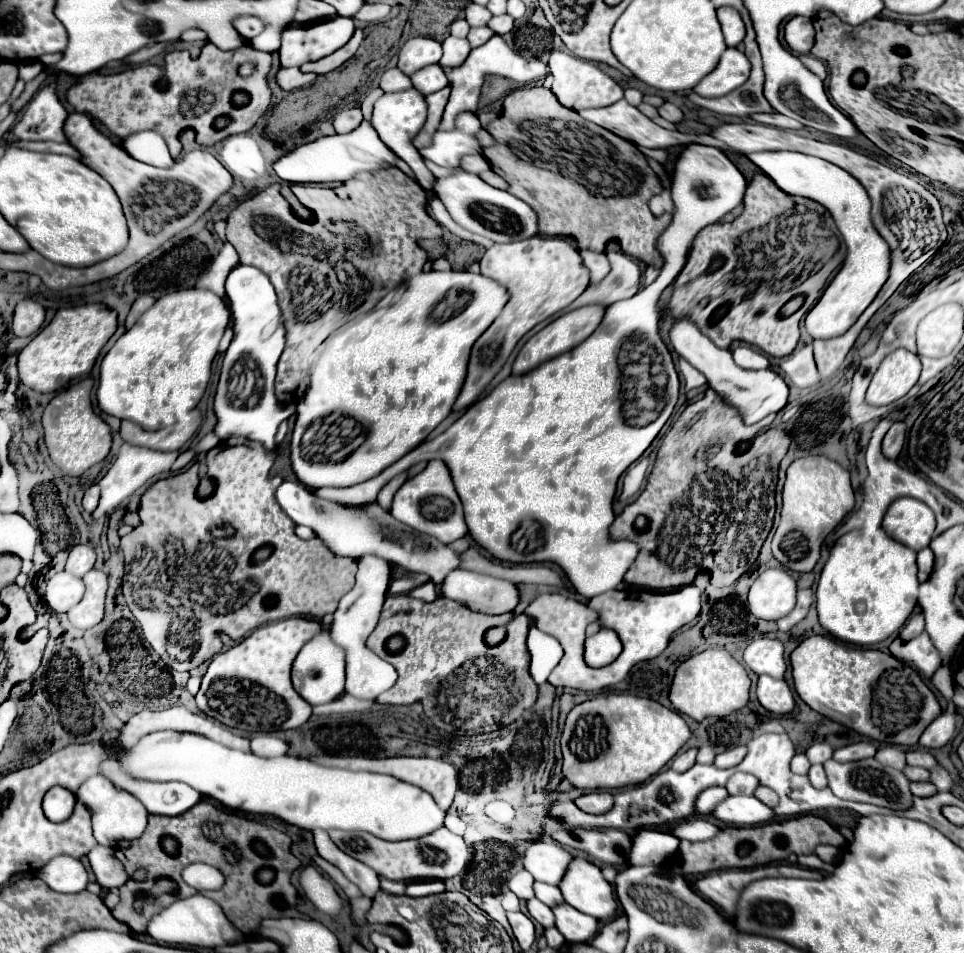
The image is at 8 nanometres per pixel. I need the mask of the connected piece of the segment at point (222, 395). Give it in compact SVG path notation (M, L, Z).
M254 266L234 268L226 280L226 298L234 318L234 338L224 354L222 372L214 396L218 438L248 438L262 442L266 450L274 450L276 430L282 420L296 412L294 404L280 404L274 396L276 364L284 350L284 322L274 286L268 276Z

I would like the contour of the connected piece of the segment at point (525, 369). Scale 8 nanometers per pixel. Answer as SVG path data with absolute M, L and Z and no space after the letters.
M584 306L584 308L578 308L578 310L572 310L568 314L562 314L560 318L556 318L554 322L550 322L546 328L542 328L540 332L536 332L526 344L524 348L520 350L514 366L512 366L512 376L522 376L522 374L528 374L530 370L538 368L542 362L550 360L550 358L556 358L558 354L564 354L568 350L572 350L574 346L578 346L582 340L586 340L594 330L596 326L600 324L604 316L604 306Z

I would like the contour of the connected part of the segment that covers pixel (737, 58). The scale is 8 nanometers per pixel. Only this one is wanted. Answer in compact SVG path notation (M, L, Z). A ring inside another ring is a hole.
M728 48L718 66L694 88L694 92L700 96L722 96L744 84L750 76L750 60L736 48ZM706 92L706 94L702 94Z

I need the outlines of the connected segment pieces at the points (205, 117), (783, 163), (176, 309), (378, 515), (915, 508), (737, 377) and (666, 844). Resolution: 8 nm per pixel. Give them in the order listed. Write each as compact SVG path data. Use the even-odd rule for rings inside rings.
M206 44L200 52L198 58L192 58L186 50L172 50L166 52L164 56L164 70L160 72L158 66L152 64L142 64L138 68L130 68L118 74L98 74L90 72L78 78L74 86L68 88L66 100L74 106L76 112L84 112L92 118L98 118L106 128L116 134L118 138L128 138L130 132L144 132L144 130L158 130L174 158L180 156L182 144L180 144L180 130L192 128L196 132L196 142L202 146L214 146L220 140L224 140L230 134L246 132L250 130L256 120L266 112L272 92L266 84L266 74L270 70L270 54L254 50L250 44L240 46L238 50L232 52L222 52L214 44ZM244 62L254 64L254 72L250 76L240 76L238 68ZM160 76L166 76L166 88L158 88ZM198 92L210 92L214 94L212 106L200 114L184 116L182 108L194 108L194 94L198 100ZM234 92L246 92L244 103L246 105L237 108L232 97ZM246 98L249 100L247 101ZM218 116L228 116L230 124L222 130L214 128L214 120Z
M774 150L774 152L752 152L748 154L748 158L766 176L770 176L780 190L784 190L786 194L816 200L834 216L834 222L838 224L838 230L846 240L848 256L840 272L824 290L818 304L808 312L804 326L812 338L836 338L844 334L872 304L872 300L888 280L890 270L890 248L882 240L882 236L878 236L878 232L872 228L870 198L866 196L866 190L846 170L816 156Z
M190 288L162 296L148 312L140 316L140 320L130 330L126 330L124 336L118 338L118 342L104 356L100 364L100 384L96 390L98 408L104 414L116 416L120 420L130 420L144 430L160 430L172 426L190 410L198 410L196 404L200 402L210 380L210 366L228 320L230 312L226 302L214 296L214 292Z
M282 482L276 490L276 502L294 520L294 524L310 526L318 534L318 538L324 540L324 544L338 556L350 556L358 560L360 556L368 552L378 554L390 564L404 566L410 572L426 572L434 584L440 584L446 572L458 568L456 552L452 552L446 544L440 544L438 540L434 540L432 536L414 532L412 528L394 520L394 516L382 510L378 504L350 510L332 502L318 500L318 506L316 506L316 498L300 482ZM408 534L410 534L410 542L408 542Z
M898 498L890 504L882 528L896 542L920 552L930 544L936 520L934 512L924 502L916 498Z
M676 318L670 326L668 332L670 344L672 348L678 352L678 356L682 356L684 360L688 360L694 368L698 368L700 372L704 372L708 386L714 388L728 404L736 406L738 412L742 414L746 424L754 424L760 422L762 418L766 418L768 414L778 414L788 400L788 386L782 380L780 374L776 374L774 370L742 370L732 362L732 354L730 350L720 350L716 348L698 328L692 320L688 318Z
M642 828L632 836L632 848L628 854L628 864L646 866L660 864L678 850L678 838L670 832Z

